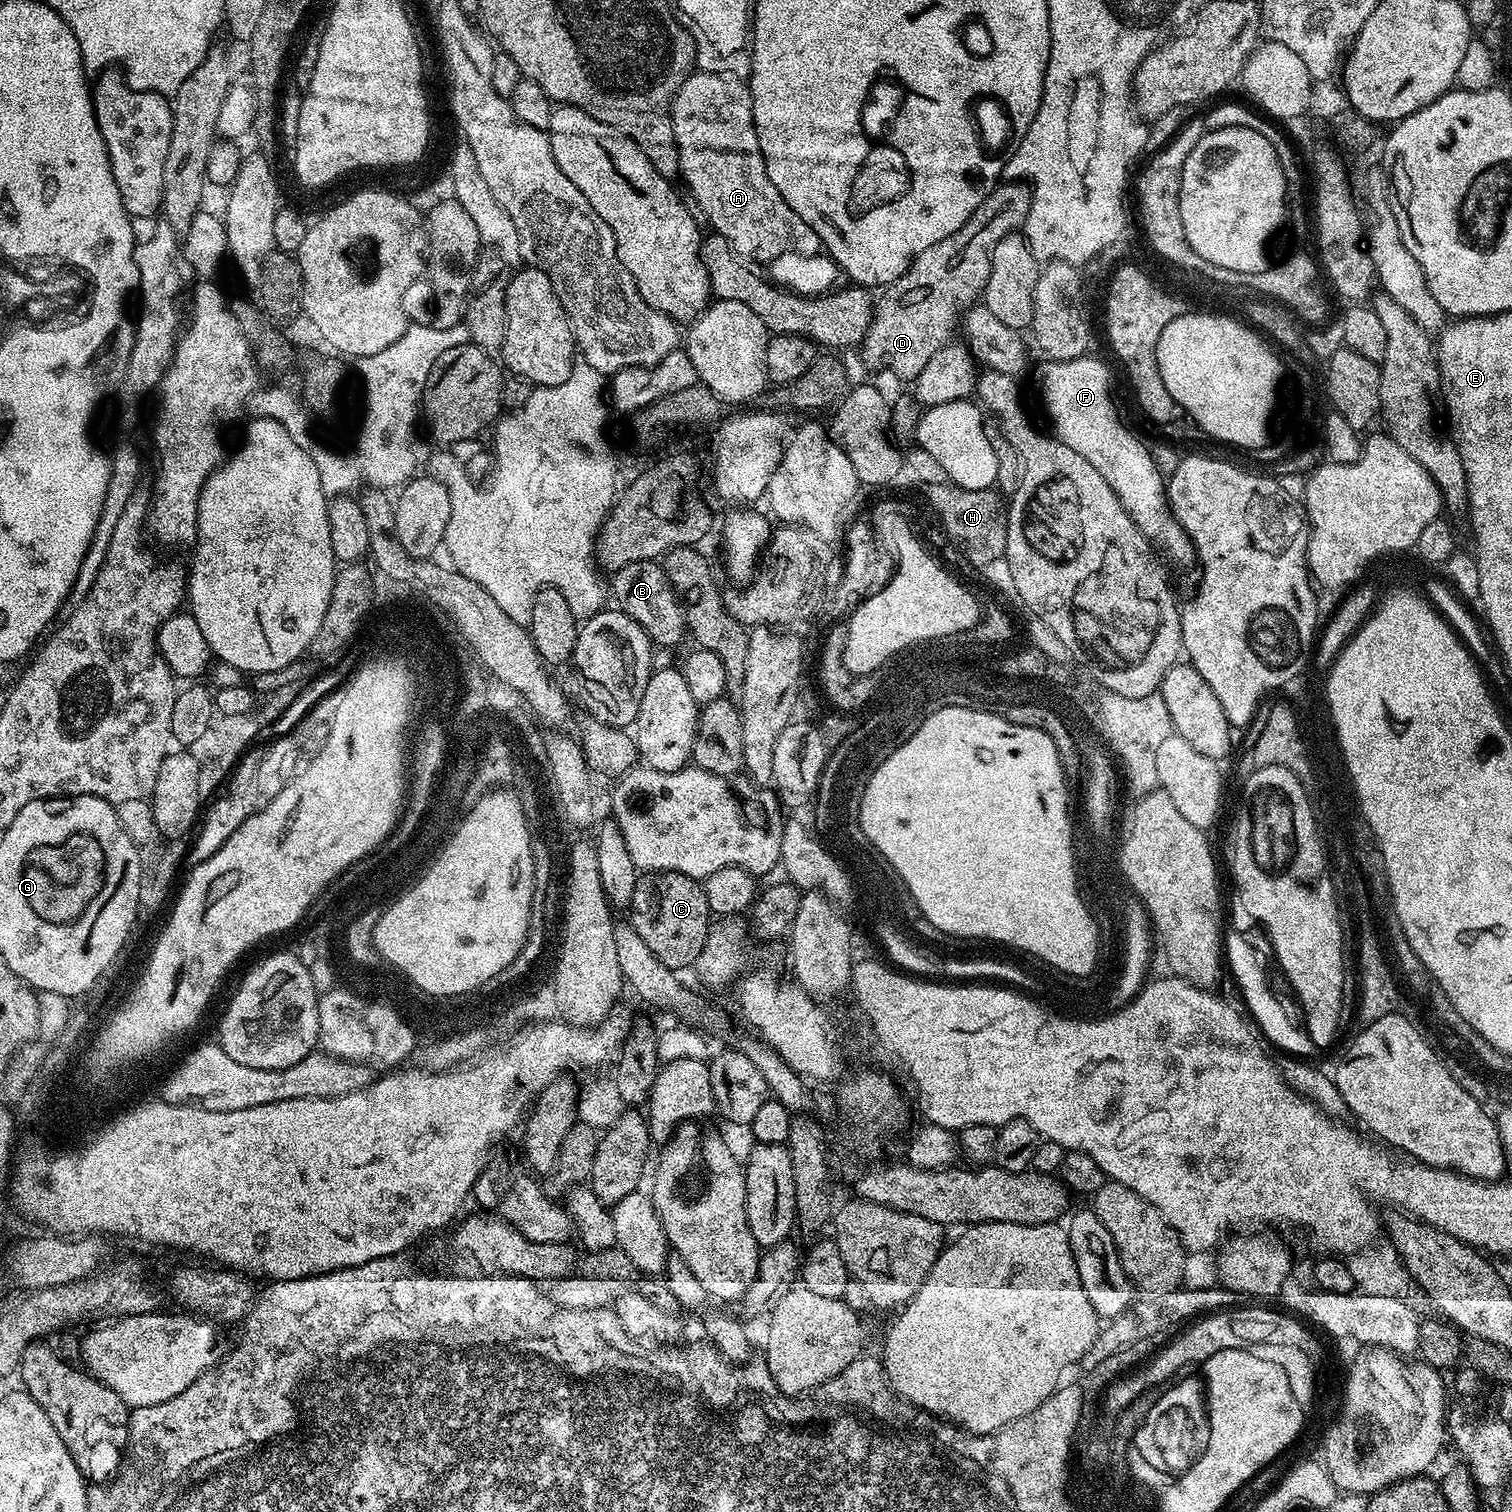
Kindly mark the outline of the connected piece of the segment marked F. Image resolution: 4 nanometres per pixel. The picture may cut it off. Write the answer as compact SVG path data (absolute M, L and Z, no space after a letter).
M1092 354L1073 360L1048 360L1040 368L1040 396L1052 419L1051 431L1056 439L1070 446L1074 454L1082 454L1082 458L1110 482L1110 490L1118 494L1126 514L1130 514L1134 526L1142 530L1144 537L1174 563L1193 563L1196 548L1168 506L1165 473L1156 465L1156 457L1150 448L1120 421L1116 413L1116 404L1112 401L1112 376L1107 366L1095 360Z

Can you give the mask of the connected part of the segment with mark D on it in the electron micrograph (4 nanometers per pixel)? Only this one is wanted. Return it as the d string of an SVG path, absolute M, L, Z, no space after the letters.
M997 183L992 193L982 202L982 206L978 206L978 210L974 210L974 214L970 214L967 222L954 230L950 238L934 242L930 250L922 250L922 254L915 256L910 267L875 297L872 321L864 335L863 344L858 348L865 366L885 368L900 380L915 381L916 376L922 374L922 366L926 366L926 362L930 362L930 358L934 358L934 354L938 354L938 350L942 350L953 339L952 331L955 328L957 331L962 314L983 297L984 287L990 278L994 246L1012 232L1023 229L1031 205L1032 190L1027 183Z

